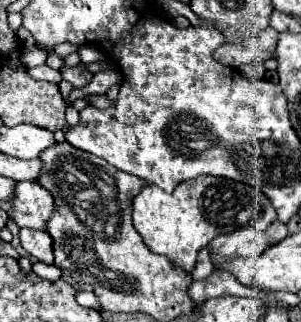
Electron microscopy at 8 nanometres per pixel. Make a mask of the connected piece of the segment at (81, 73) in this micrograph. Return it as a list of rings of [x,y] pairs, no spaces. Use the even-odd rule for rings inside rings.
[[[80,63],[76,67],[62,67],[60,73],[68,83],[72,83],[72,87],[84,87],[92,79],[92,73],[86,69],[84,63]]]

